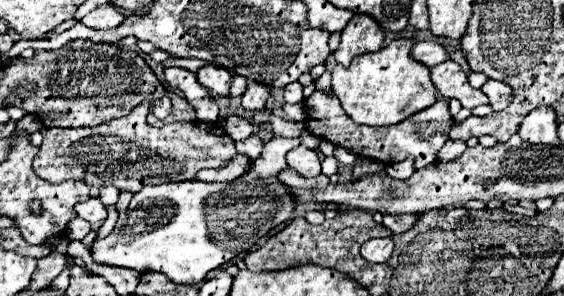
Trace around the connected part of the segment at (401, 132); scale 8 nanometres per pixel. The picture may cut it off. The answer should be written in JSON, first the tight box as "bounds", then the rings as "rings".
{"bounds":[305,90,453,170],"rings":[[[315,90],[313,96],[305,100],[305,108],[307,108],[305,124],[311,134],[325,138],[333,144],[339,144],[361,158],[371,158],[383,164],[393,164],[393,162],[403,162],[405,158],[413,158],[417,170],[437,160],[435,154],[445,144],[447,134],[453,126],[447,100],[437,100],[431,108],[425,108],[423,112],[417,112],[415,116],[411,116],[411,120],[403,120],[403,124],[395,124],[395,128],[371,128],[371,126],[355,124],[345,114],[339,100],[333,94],[325,94],[321,90]]]}

